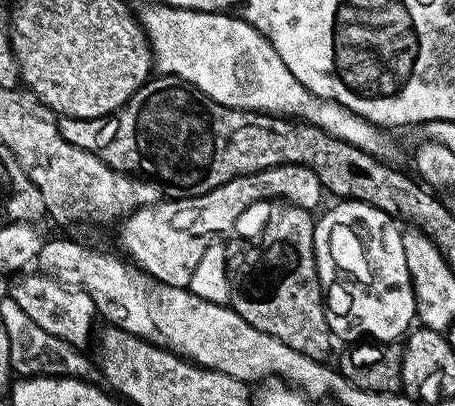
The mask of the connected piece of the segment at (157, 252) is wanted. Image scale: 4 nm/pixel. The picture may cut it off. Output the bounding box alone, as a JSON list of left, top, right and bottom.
[118,163,323,288]

